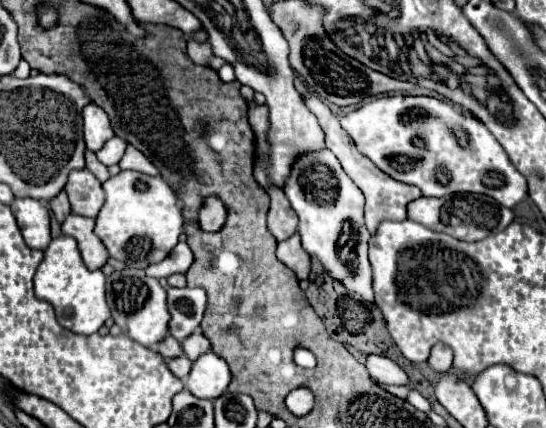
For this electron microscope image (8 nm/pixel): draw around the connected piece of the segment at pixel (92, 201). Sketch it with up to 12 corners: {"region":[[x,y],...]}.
{"region":[[72,171],[64,189],[72,211],[96,217],[104,205],[100,181]]}

